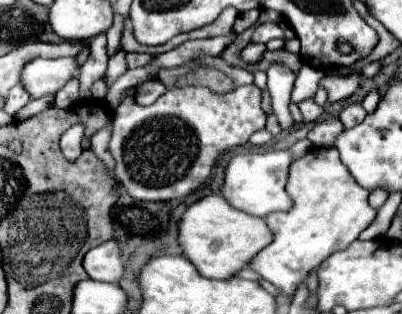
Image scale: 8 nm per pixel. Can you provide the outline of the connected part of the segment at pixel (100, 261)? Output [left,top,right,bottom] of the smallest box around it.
[84,240,124,282]

